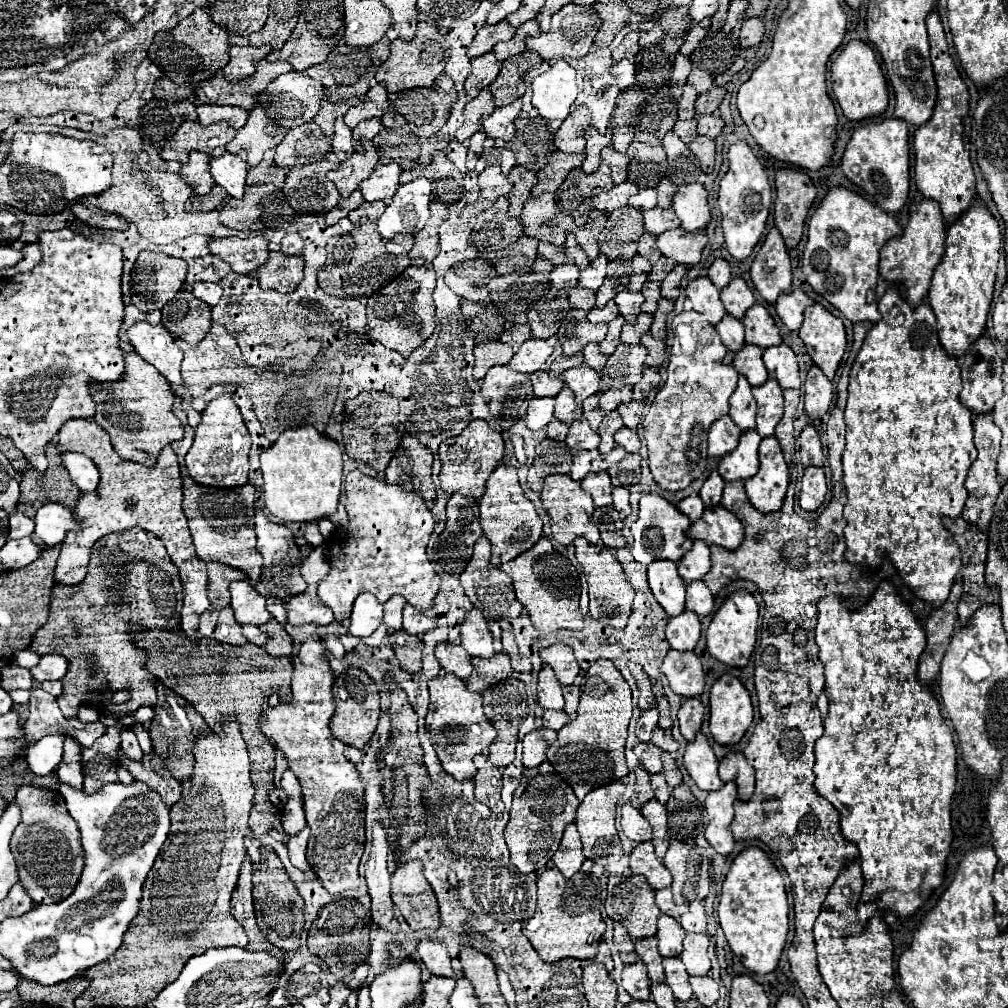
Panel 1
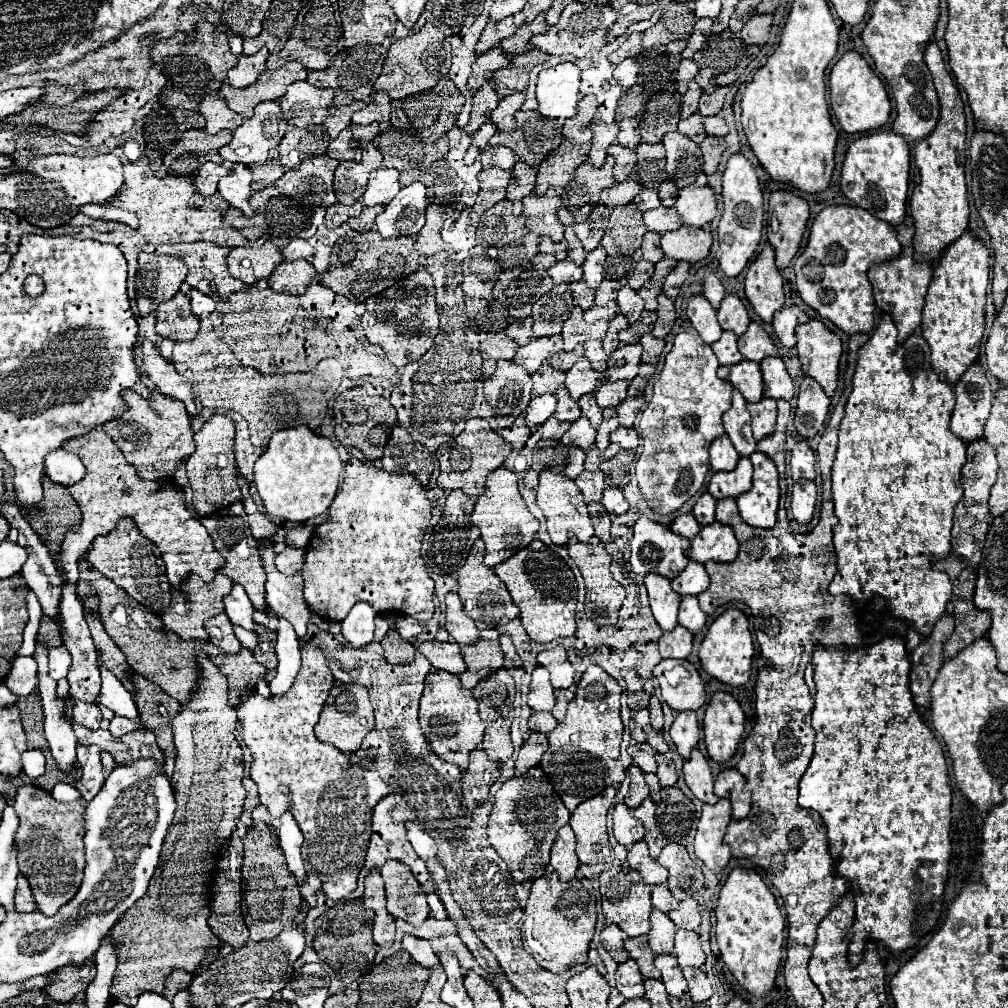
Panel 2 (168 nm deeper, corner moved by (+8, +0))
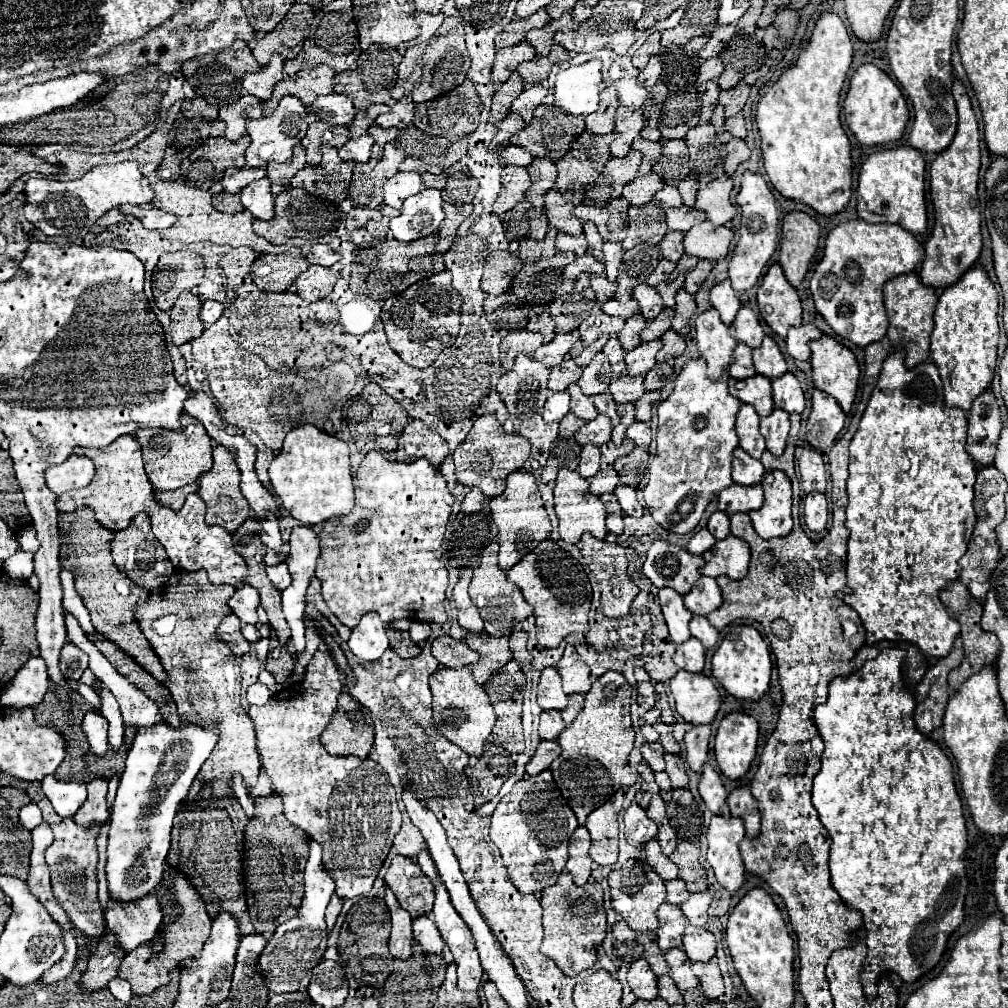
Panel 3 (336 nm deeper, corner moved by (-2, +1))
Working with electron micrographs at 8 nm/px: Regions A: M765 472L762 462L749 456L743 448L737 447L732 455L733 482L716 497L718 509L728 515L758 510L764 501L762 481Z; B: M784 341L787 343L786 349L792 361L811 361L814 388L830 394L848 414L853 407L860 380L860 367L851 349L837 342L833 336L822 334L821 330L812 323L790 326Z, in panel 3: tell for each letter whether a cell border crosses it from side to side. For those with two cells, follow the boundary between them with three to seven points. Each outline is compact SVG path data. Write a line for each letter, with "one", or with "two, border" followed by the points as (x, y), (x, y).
A: two, border (733, 482), (744, 485), (761, 483)
B: two, border (822, 334), (807, 343), (810, 359)

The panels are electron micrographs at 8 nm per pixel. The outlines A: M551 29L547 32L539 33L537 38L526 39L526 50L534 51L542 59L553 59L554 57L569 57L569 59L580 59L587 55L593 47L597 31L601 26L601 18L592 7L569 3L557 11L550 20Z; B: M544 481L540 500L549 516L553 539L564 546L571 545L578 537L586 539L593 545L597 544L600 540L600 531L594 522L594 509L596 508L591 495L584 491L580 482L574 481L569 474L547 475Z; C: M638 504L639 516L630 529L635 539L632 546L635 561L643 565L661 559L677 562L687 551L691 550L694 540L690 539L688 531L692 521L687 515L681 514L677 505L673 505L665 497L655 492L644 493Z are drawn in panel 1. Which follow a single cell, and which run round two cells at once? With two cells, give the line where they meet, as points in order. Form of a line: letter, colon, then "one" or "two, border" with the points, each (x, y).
A: one
B: one
C: one

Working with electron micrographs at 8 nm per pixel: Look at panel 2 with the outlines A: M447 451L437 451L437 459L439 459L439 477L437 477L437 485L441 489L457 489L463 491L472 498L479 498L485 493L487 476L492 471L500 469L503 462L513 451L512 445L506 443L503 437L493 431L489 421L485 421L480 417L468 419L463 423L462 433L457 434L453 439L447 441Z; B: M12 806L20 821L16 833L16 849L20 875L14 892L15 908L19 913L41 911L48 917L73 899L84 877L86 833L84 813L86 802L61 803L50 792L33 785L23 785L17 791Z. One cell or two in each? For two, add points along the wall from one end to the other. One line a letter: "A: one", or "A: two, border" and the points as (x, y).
A: one
B: two, border (21, 874), (28, 880), (38, 909)

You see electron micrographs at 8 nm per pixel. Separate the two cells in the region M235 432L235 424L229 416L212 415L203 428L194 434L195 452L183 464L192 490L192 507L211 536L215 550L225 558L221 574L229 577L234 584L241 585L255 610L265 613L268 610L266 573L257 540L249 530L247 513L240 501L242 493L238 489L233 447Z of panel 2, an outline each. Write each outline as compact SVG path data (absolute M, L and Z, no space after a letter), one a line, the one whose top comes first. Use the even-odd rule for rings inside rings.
M215 414L194 434L195 452L184 462L192 494L190 500L198 518L209 517L241 500L234 451L235 424L229 416Z
M239 500L230 507L220 509L209 517L202 517L200 521L207 529L213 540L213 546L225 558L225 566L221 568L222 575L226 575L234 584L239 584L245 589L253 607L257 611L268 610L266 602L266 573L259 553L257 540L247 525L247 513L243 503Z

